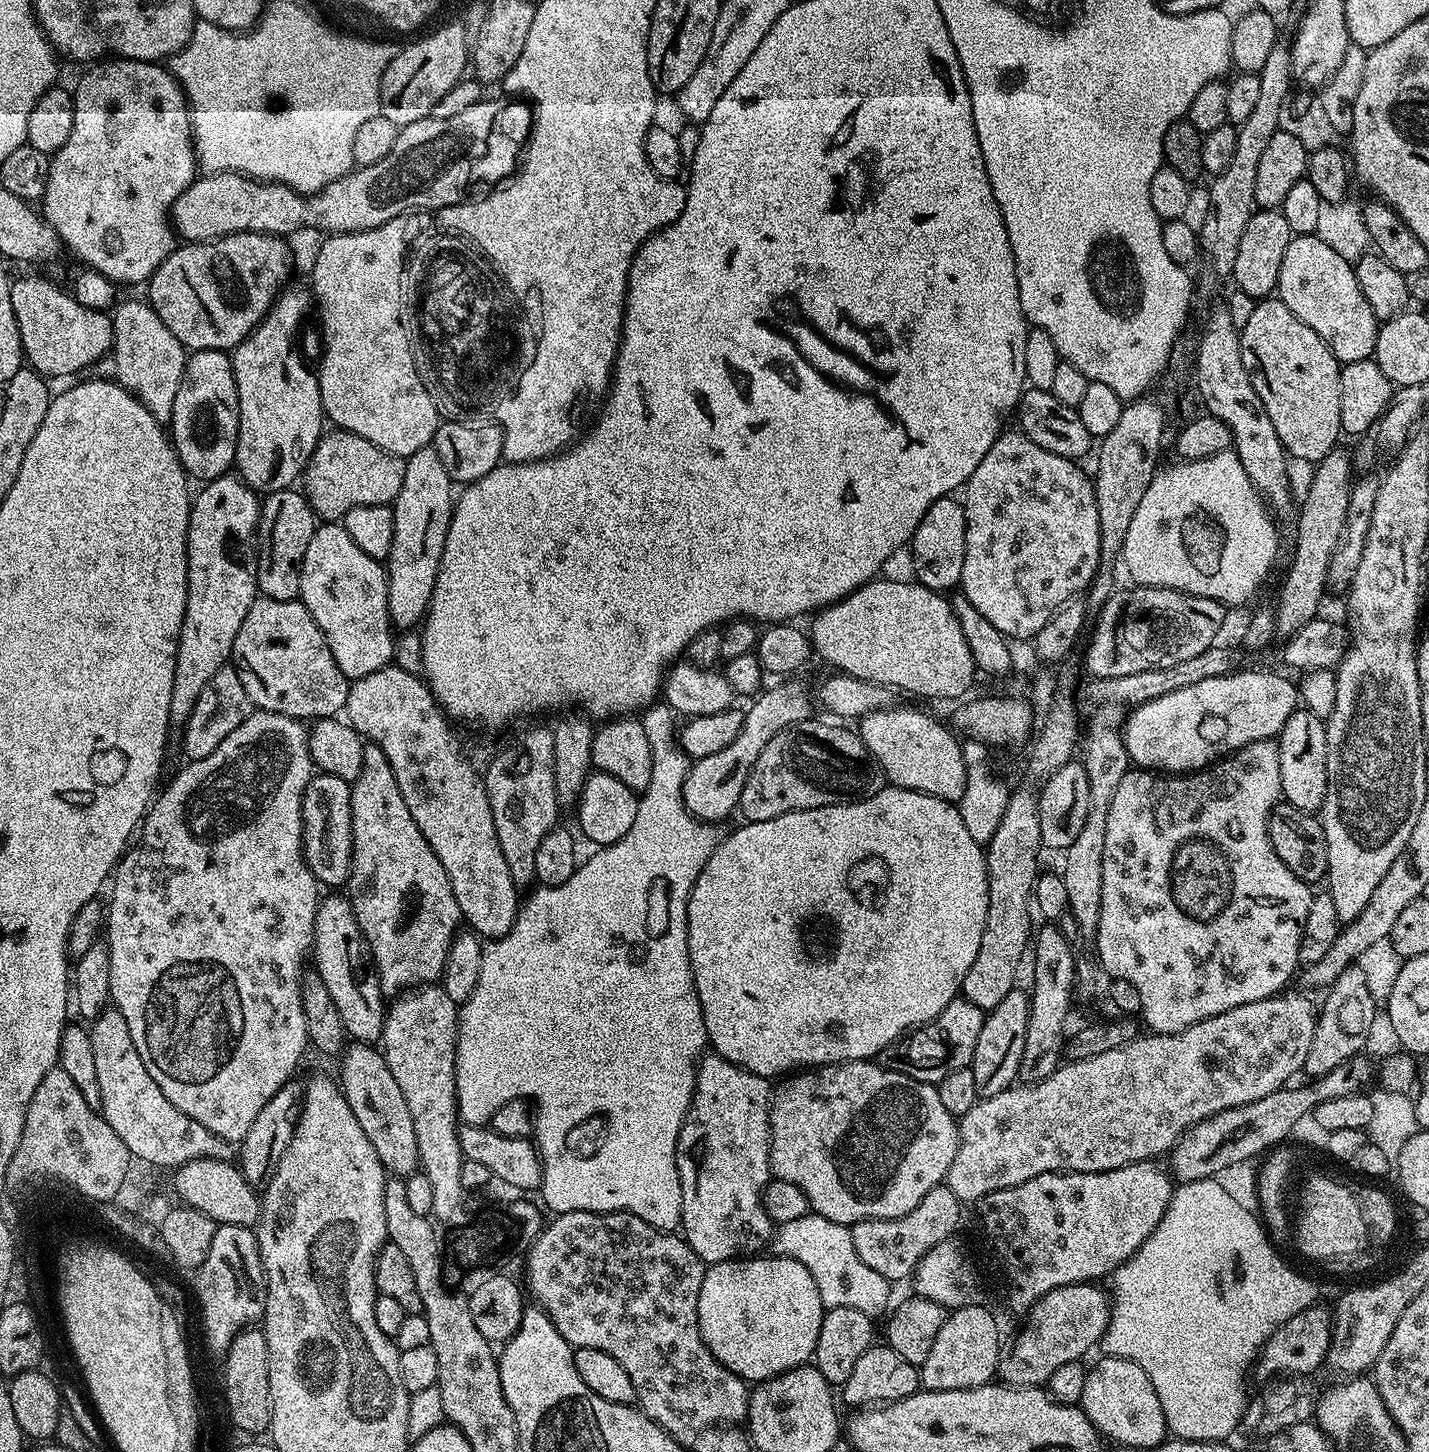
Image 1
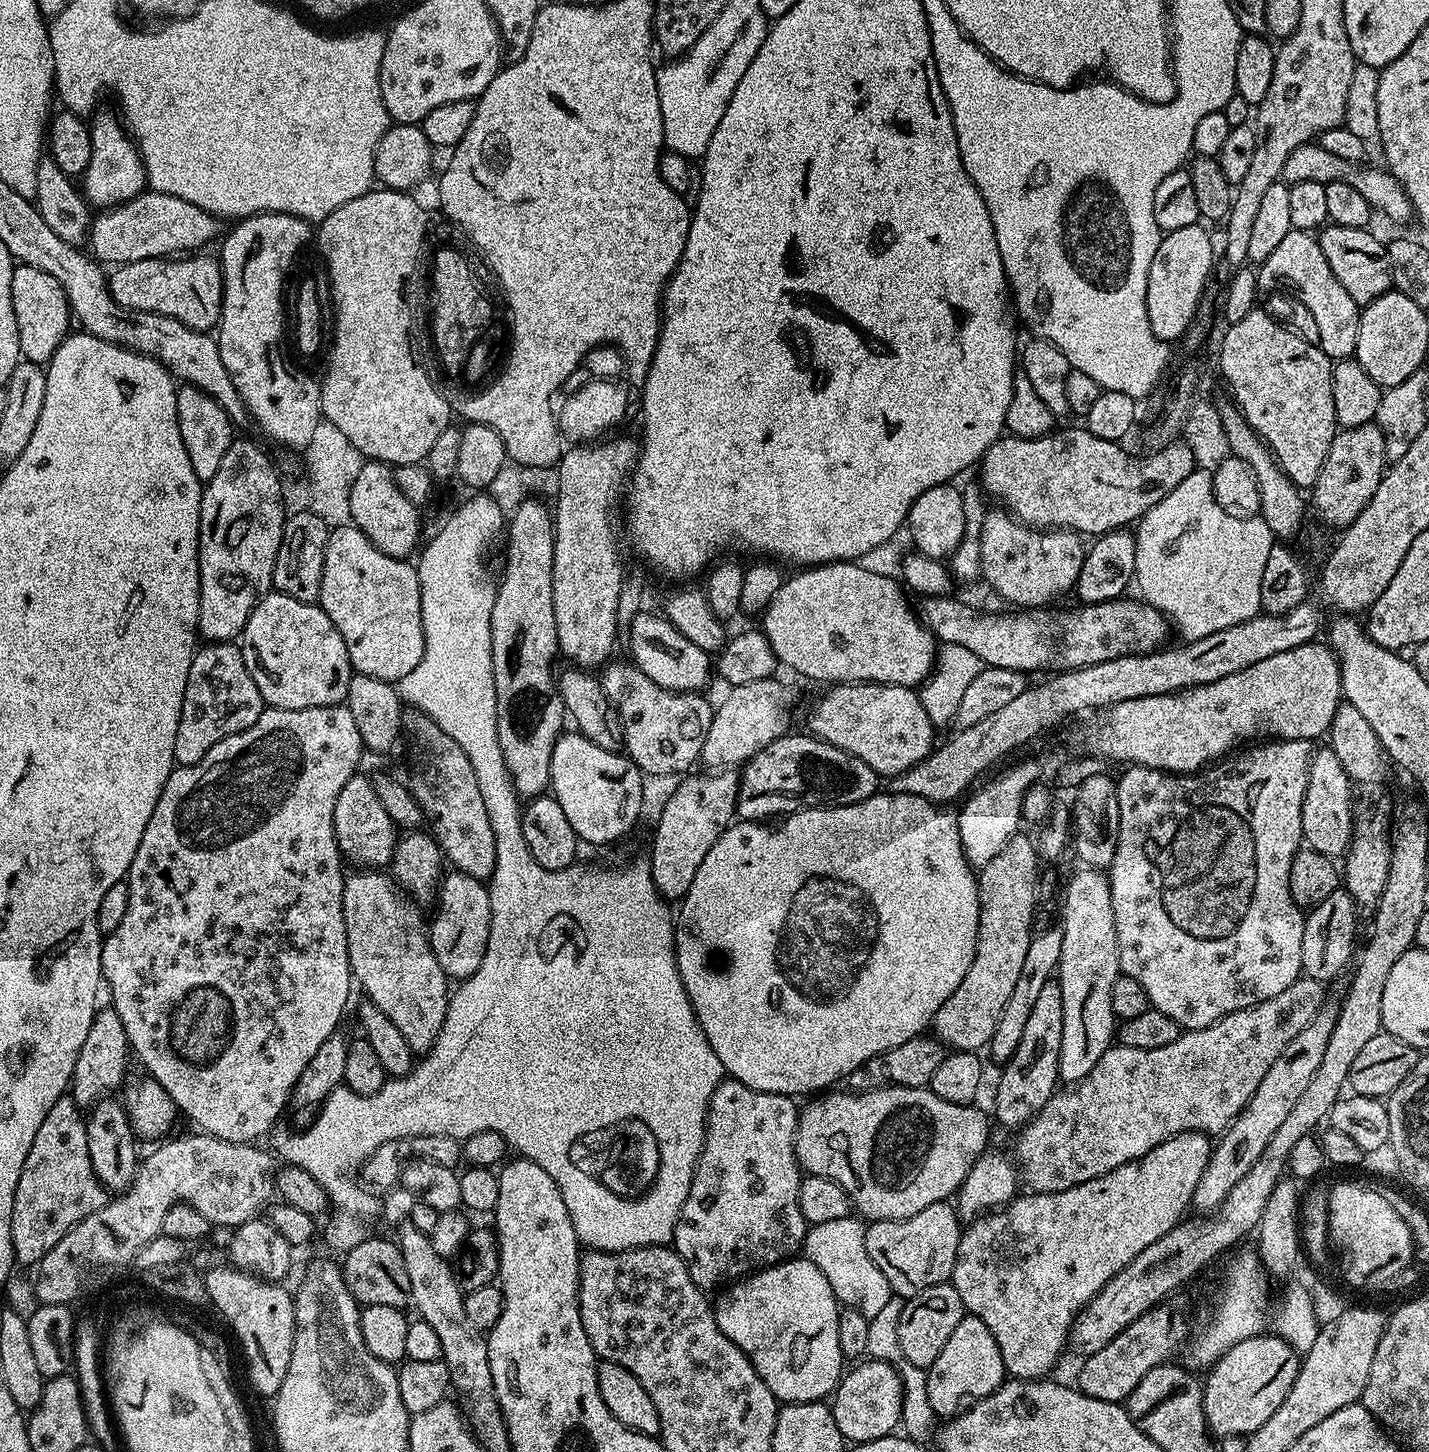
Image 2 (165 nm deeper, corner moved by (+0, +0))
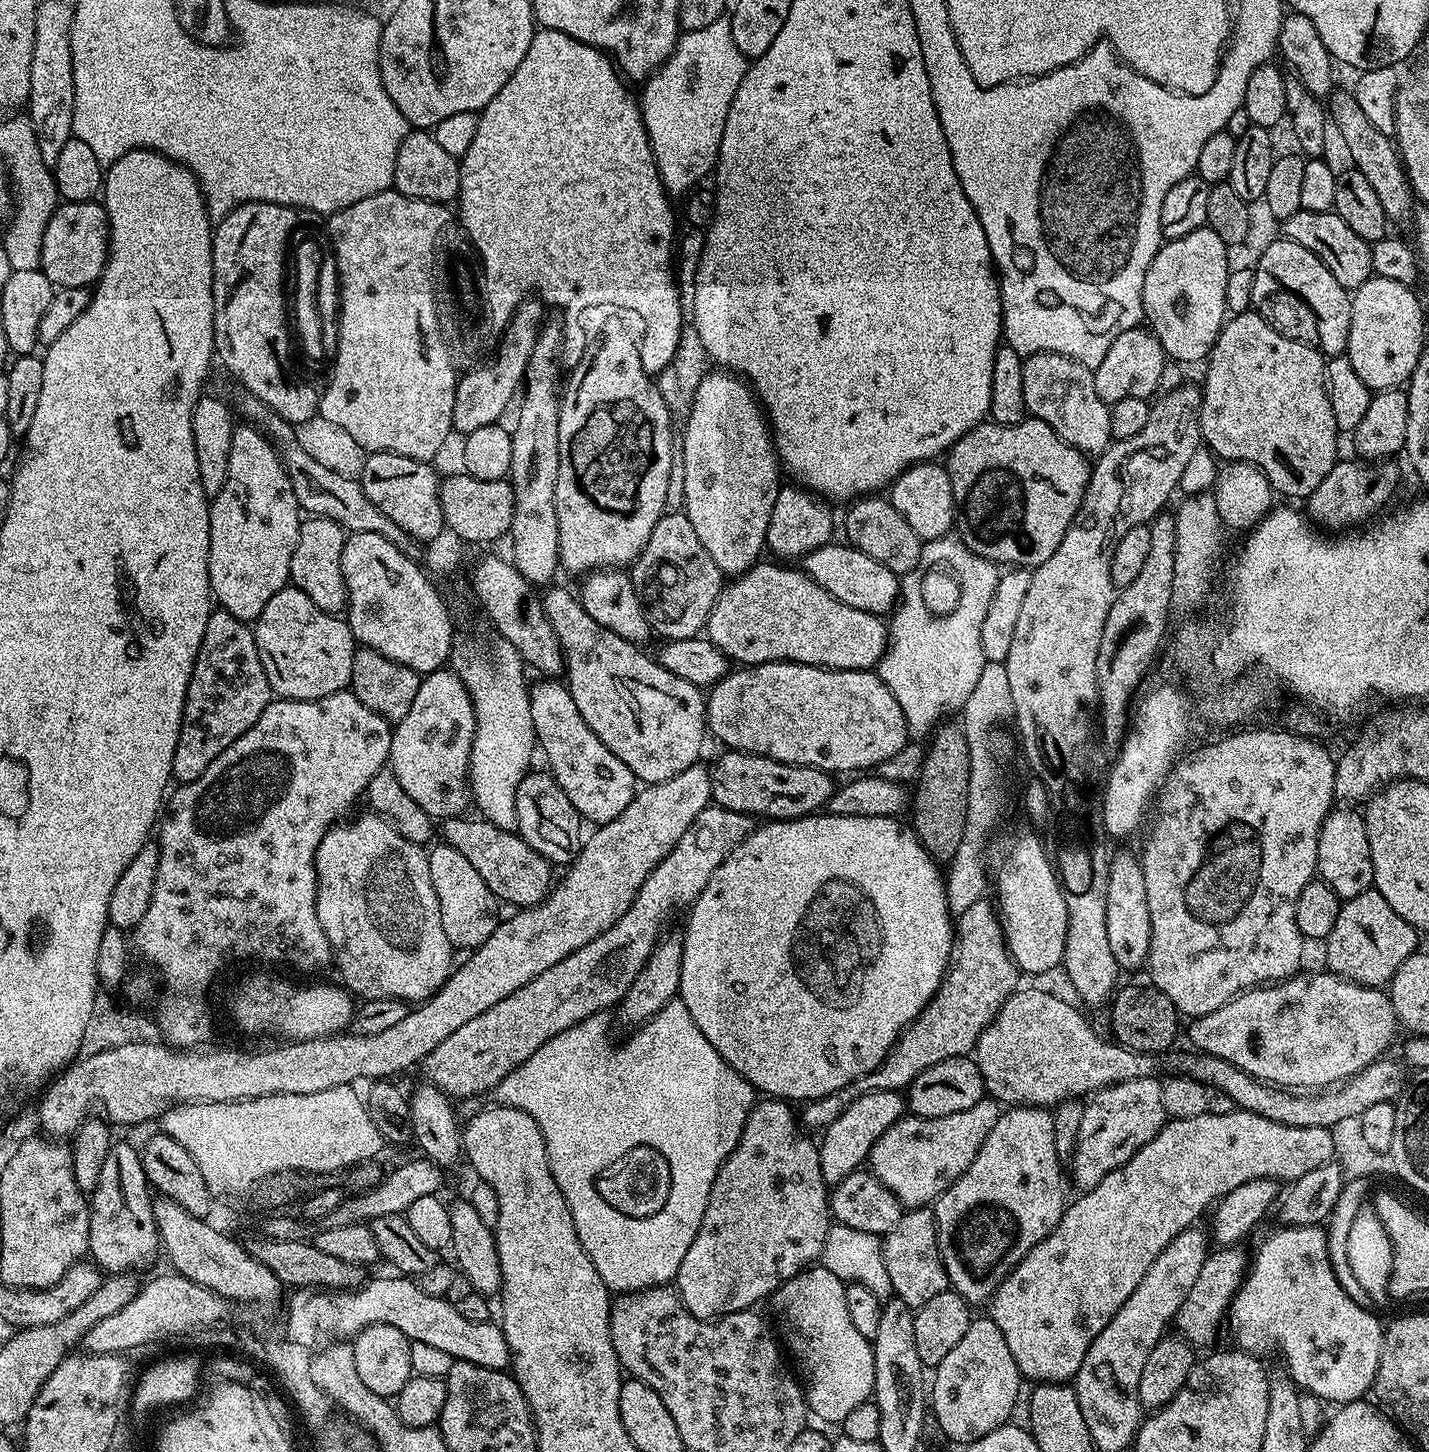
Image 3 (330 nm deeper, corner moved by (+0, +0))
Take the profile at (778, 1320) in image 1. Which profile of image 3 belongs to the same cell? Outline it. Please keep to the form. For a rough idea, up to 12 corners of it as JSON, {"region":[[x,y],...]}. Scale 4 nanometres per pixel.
{"region":[[822,1266],[770,1297],[809,1413],[843,1425],[875,1390],[873,1341]]}

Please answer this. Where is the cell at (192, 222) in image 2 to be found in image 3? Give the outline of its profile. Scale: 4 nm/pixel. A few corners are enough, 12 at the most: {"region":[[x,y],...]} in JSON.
{"region":[[61,203],[46,222],[39,269],[56,288],[104,273],[108,211]]}

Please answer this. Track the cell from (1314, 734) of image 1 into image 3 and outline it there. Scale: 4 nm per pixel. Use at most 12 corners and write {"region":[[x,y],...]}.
{"region":[[1337,807],[1318,834],[1319,879],[1341,901],[1374,874],[1364,817]]}

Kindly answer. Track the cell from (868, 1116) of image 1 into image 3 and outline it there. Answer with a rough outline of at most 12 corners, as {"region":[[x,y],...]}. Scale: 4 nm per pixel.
{"region":[[1001,1111],[906,1114],[870,1171],[905,1209],[931,1205],[974,1162]]}

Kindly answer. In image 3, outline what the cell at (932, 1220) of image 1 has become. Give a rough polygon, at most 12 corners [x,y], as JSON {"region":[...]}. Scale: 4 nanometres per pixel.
{"region":[[931,1207],[882,1237],[892,1291],[908,1308],[949,1291]]}

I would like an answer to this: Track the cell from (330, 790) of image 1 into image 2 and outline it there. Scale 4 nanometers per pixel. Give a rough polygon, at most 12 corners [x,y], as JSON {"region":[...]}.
{"region":[[371,779],[334,802],[340,855],[368,870],[396,852],[398,825]]}

